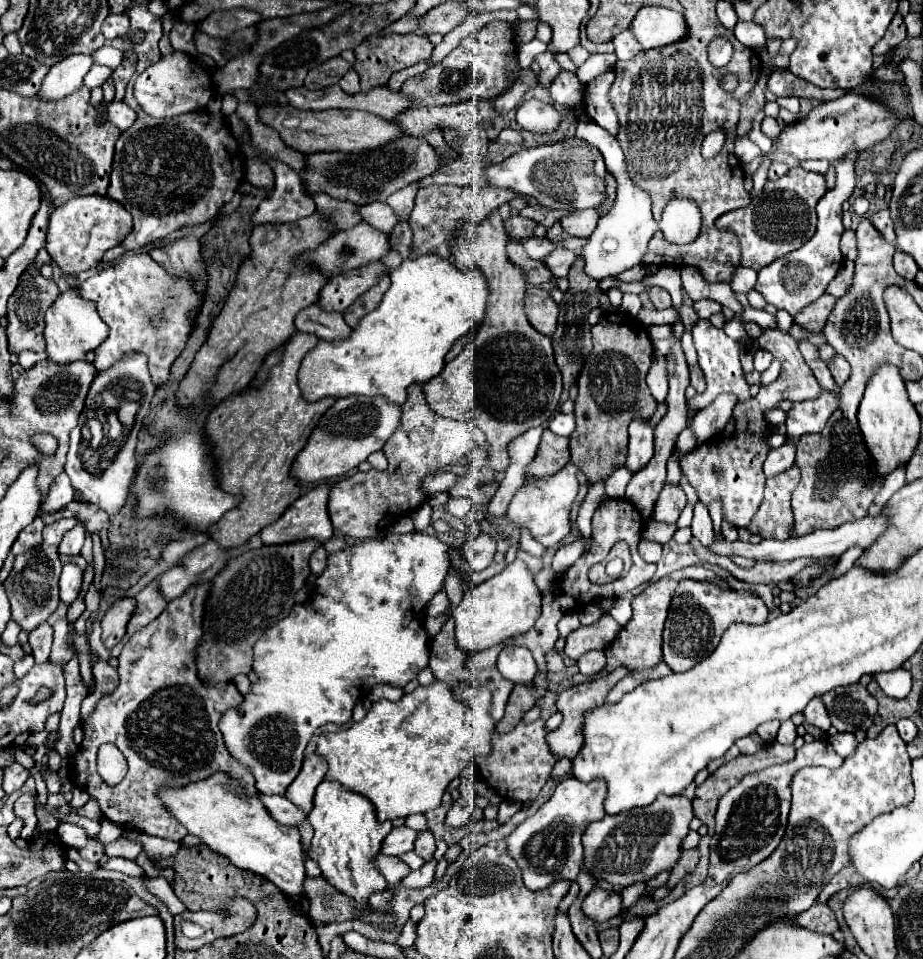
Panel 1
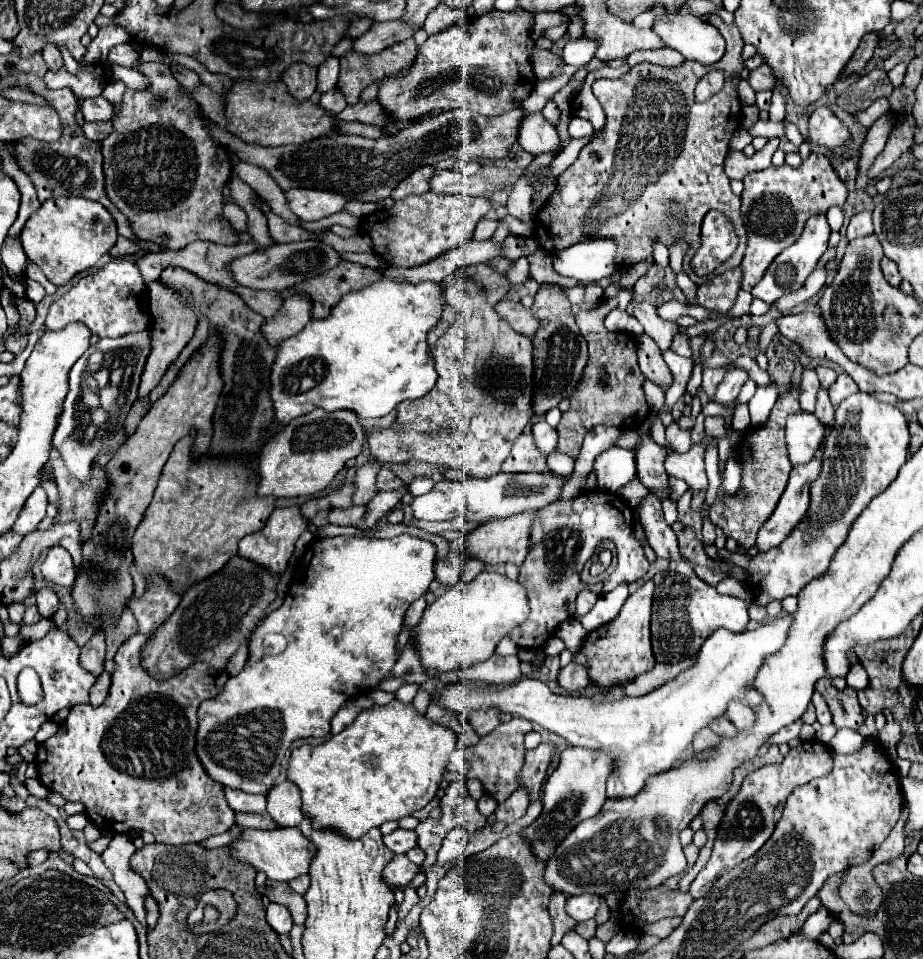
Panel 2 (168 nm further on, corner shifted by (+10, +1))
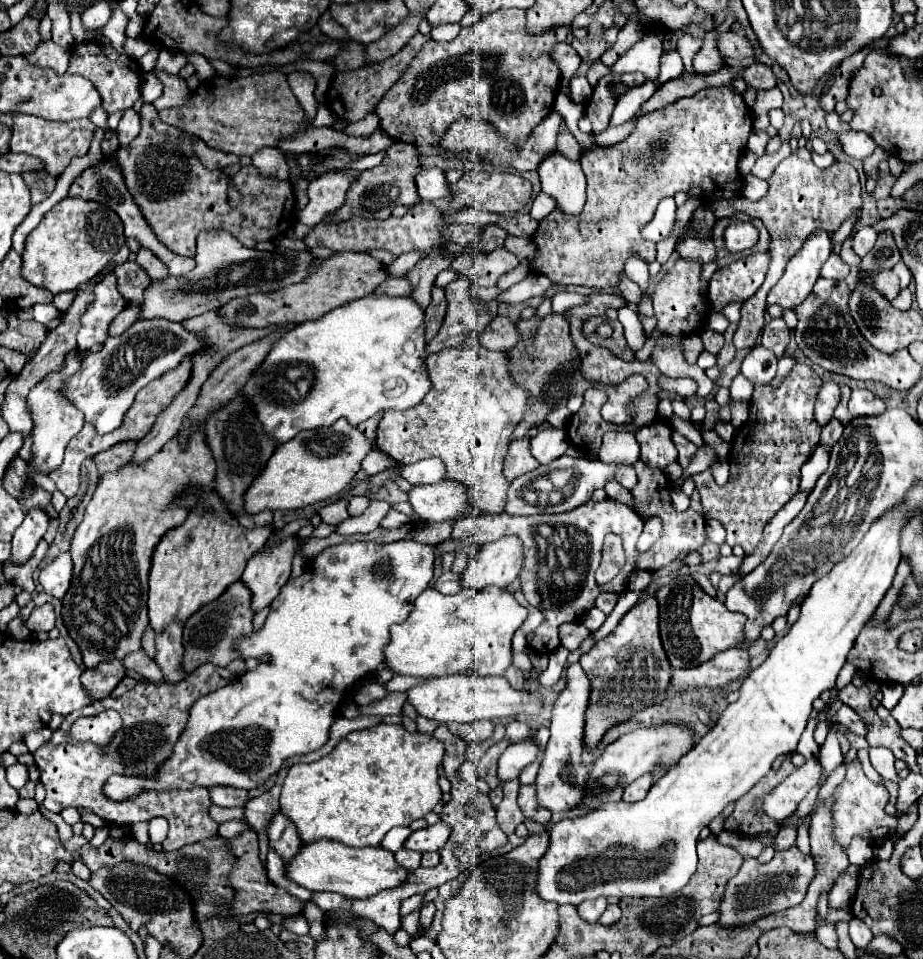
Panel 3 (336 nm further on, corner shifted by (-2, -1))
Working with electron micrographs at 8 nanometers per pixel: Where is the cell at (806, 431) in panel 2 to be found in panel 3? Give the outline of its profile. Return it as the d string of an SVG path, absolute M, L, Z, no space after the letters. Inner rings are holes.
M817 444L813 448L807 462L801 466L801 488L799 490L805 490L805 492L813 490L813 482L817 482L817 478L827 470L829 452L831 450L825 444Z

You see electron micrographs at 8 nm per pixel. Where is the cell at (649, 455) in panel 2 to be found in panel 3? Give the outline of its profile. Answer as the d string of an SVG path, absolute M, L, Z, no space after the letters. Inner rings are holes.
M657 418L653 424L637 430L637 442L641 446L641 462L649 468L665 470L671 462L677 462L677 448L671 442L671 428L665 418Z

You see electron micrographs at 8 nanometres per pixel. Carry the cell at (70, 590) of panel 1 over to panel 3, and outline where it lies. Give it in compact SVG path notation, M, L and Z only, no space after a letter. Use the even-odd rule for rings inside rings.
M51 604L37 606L25 622L31 632L49 632L55 626L55 610Z

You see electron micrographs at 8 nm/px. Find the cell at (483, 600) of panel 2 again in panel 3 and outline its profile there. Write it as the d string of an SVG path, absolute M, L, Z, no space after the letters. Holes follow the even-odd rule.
M429 588L417 598L413 614L403 624L393 626L385 660L395 674L407 676L503 674L511 664L511 638L525 620L527 608L505 588L465 588L453 596L443 596Z

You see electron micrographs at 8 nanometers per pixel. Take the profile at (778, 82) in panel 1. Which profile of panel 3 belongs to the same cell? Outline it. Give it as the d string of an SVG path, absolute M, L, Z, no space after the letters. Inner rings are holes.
M755 62L751 64L747 70L745 70L745 76L743 80L757 88L757 90L769 90L769 88L775 88L777 86L777 78L773 74L773 70L767 66L767 64L761 64L761 62Z

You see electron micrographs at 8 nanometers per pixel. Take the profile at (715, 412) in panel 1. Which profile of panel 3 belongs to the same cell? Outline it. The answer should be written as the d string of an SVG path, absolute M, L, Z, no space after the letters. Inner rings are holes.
M763 346L751 348L751 352L745 356L741 364L741 374L755 386L769 384L775 372L777 372L777 358L771 350L765 350Z

